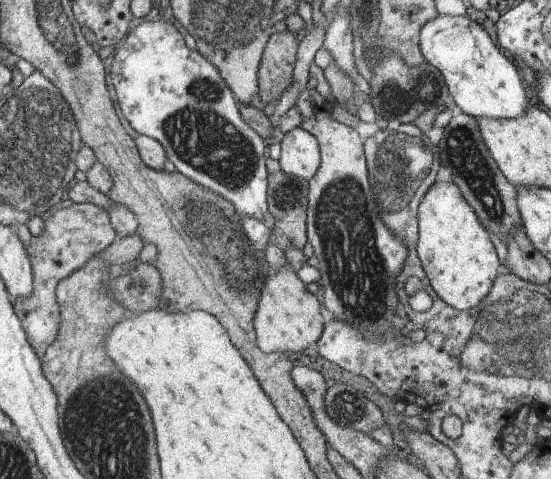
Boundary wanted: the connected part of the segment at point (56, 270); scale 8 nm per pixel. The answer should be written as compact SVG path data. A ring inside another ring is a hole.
M73 203L67 208L57 209L44 221L42 235L31 237L28 249L36 272L35 294L16 300L16 304L25 319L26 337L39 358L45 356L46 350L57 338L58 330L62 329L65 315L61 304L61 282L115 240L116 232L111 226L107 210L93 203Z

